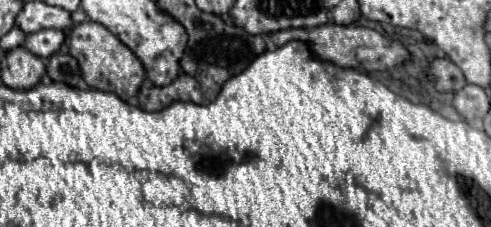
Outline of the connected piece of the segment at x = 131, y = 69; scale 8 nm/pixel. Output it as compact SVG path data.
M86 20L82 24L76 24L70 32L70 56L78 60L82 78L90 88L106 90L118 94L124 102L128 98L134 98L144 82L144 66L134 56L134 52L122 44L110 30L106 30L102 24L96 24L92 20Z

